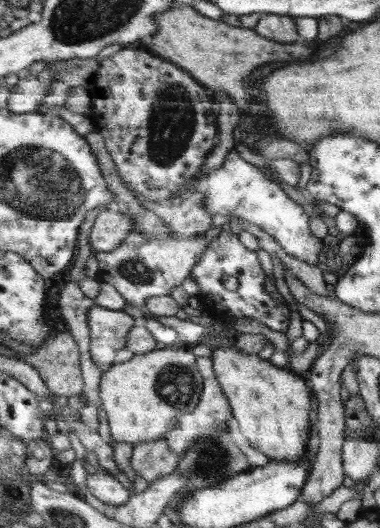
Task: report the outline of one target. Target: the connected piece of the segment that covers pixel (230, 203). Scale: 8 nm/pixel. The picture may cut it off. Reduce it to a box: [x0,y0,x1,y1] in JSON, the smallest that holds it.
[203,148,325,265]

